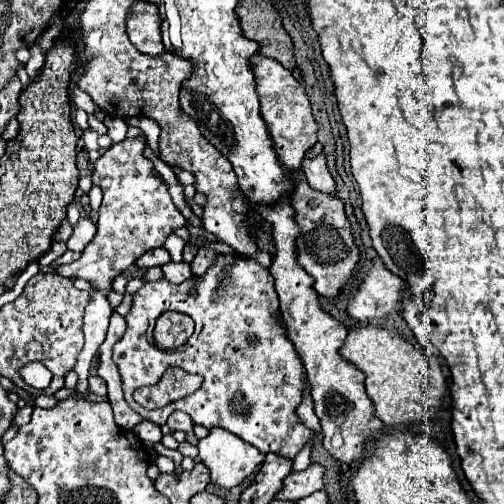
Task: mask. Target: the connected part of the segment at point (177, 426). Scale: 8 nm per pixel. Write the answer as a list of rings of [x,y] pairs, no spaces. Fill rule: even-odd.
[[[175,411],[171,415],[171,419],[167,421],[167,427],[171,431],[183,431],[185,433],[185,441],[189,441],[191,445],[197,445],[197,437],[193,433],[193,423],[191,423],[191,417],[187,417],[183,411]]]

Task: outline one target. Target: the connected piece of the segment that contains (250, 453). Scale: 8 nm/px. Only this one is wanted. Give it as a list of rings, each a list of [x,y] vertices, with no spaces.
[[[221,427],[211,429],[209,435],[199,441],[199,457],[211,471],[211,481],[225,489],[237,487],[255,475],[265,459],[257,447]]]

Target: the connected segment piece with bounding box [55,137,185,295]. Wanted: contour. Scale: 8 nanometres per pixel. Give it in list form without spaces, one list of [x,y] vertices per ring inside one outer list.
[[[139,137],[139,139],[125,139],[123,143],[115,143],[111,149],[107,149],[93,163],[93,183],[103,189],[103,203],[99,207],[99,217],[97,217],[97,235],[83,249],[79,261],[73,261],[69,265],[59,265],[55,269],[59,275],[63,275],[63,277],[83,277],[93,287],[97,287],[99,291],[103,291],[107,295],[111,291],[113,277],[121,275],[127,267],[131,267],[135,263],[135,259],[139,259],[145,251],[163,247],[165,239],[175,229],[185,225],[185,217],[173,205],[165,181],[153,175],[153,171],[155,171],[153,163],[143,157],[143,147],[145,147],[143,137]]]

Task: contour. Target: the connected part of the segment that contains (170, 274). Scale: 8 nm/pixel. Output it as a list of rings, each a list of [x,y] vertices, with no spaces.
[[[173,261],[171,263],[165,263],[161,267],[161,271],[163,271],[163,277],[167,281],[171,281],[171,283],[183,283],[191,275],[189,263],[185,263],[185,261],[181,261],[181,263],[173,263]]]

